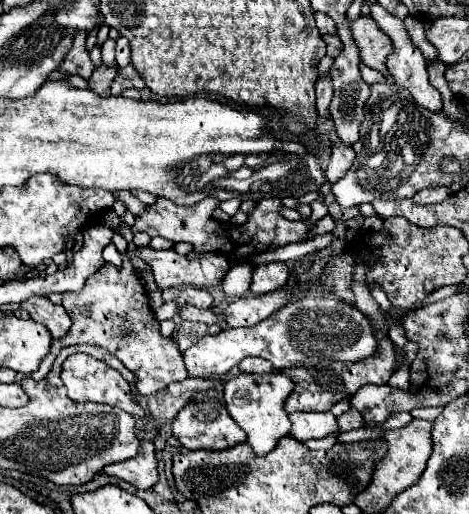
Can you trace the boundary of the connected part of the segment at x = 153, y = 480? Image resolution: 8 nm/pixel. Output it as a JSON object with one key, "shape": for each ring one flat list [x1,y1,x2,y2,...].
{"shape":[[144,442,142,452,138,456,124,460,124,462,104,466,102,472,108,476,122,478,140,490,154,488,158,484,158,460,154,454,154,444]]}

